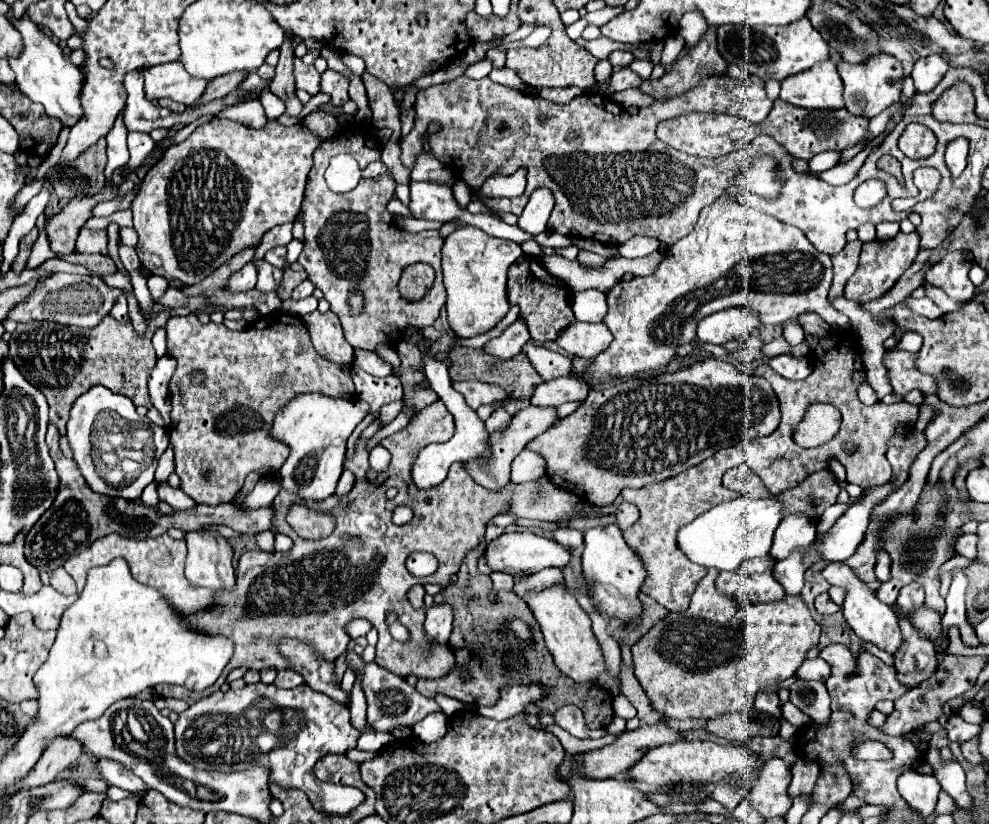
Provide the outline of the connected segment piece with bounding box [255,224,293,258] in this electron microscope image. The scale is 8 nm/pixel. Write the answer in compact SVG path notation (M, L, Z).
M283 224L283 226L271 228L271 230L267 232L267 236L263 236L263 240L261 240L261 244L259 244L257 252L255 252L255 258L263 258L265 252L271 250L271 248L275 248L275 246L285 246L285 244L289 244L291 238L293 238L293 236L291 236L291 228L293 228L293 224Z

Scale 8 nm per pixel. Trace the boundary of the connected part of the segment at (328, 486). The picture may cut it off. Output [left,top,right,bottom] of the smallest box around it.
[271,394,369,502]

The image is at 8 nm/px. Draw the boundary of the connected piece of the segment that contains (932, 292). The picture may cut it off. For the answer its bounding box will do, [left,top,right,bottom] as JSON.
[923,284,963,312]

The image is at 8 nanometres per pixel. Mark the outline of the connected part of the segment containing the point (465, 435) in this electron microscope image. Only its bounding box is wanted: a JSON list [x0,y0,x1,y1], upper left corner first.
[411,360,489,488]

